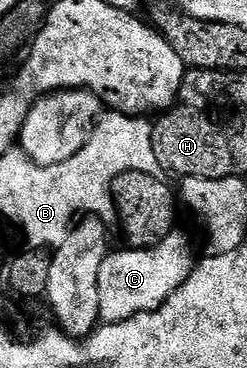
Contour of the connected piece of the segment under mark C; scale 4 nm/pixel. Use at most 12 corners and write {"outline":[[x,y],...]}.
{"outline":[[175,229],[157,247],[107,254],[99,320],[155,311],[194,271]]}

